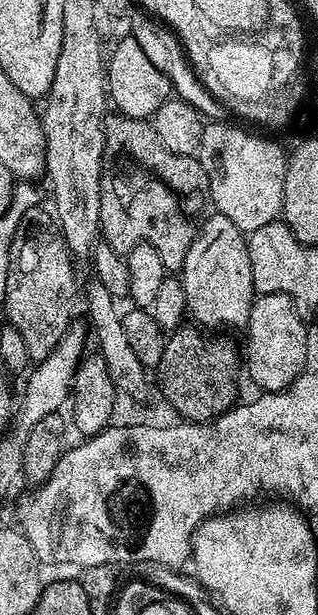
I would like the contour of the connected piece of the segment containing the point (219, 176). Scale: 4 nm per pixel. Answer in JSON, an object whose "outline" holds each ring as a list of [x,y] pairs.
{"outline":[[[210,121],[203,128],[203,140],[199,151],[199,161],[205,169],[209,181],[207,191],[208,201],[216,213],[227,216],[235,228],[243,232],[252,232],[263,228],[263,224],[278,221],[283,204],[283,180],[285,179],[285,164],[287,161],[286,147],[272,142],[269,138],[260,138],[257,134],[248,134],[237,126],[228,126],[225,122]]]}

